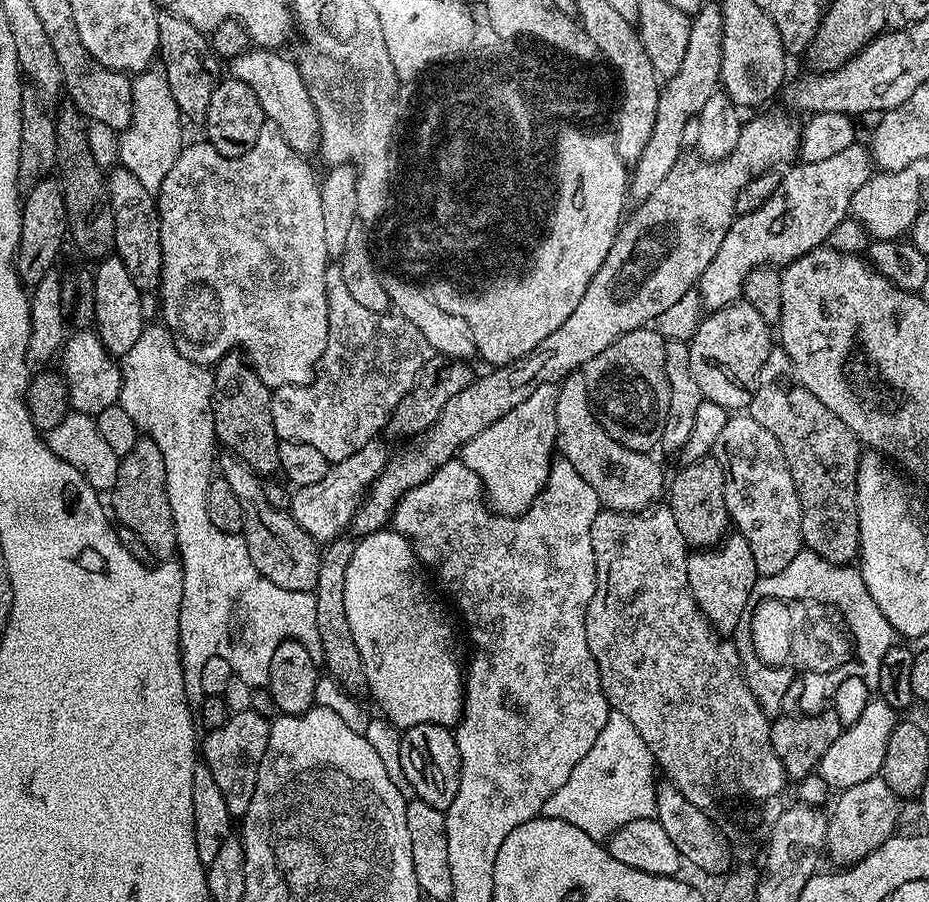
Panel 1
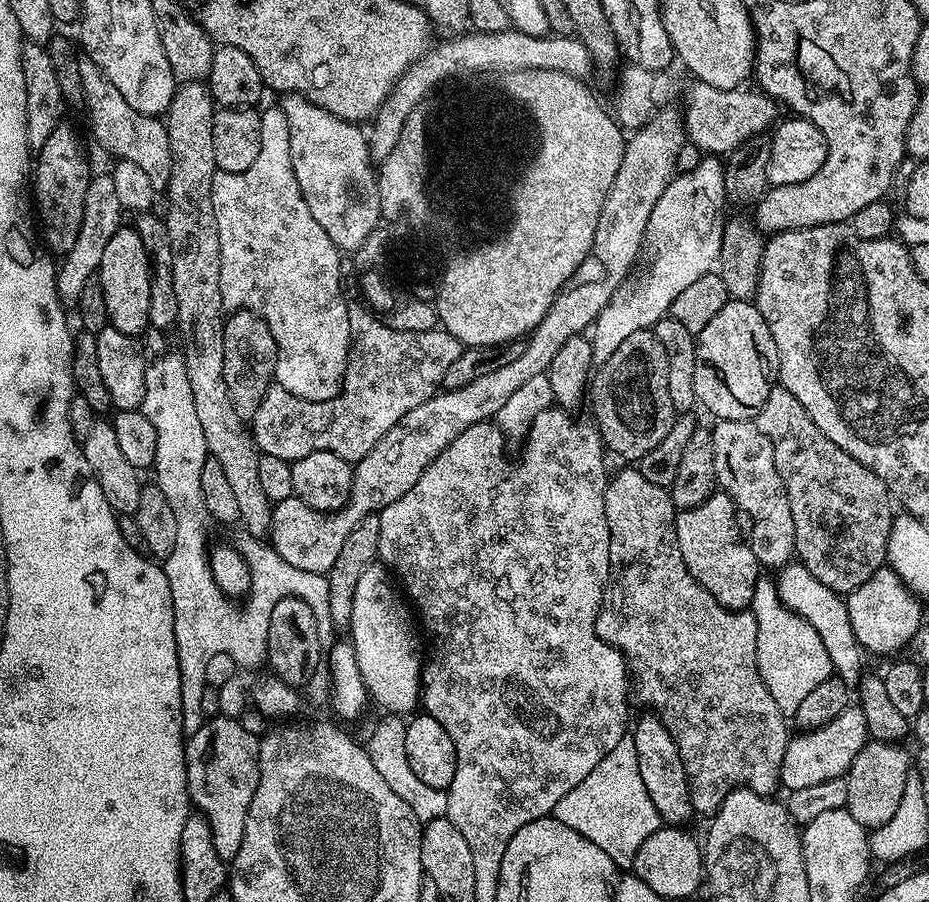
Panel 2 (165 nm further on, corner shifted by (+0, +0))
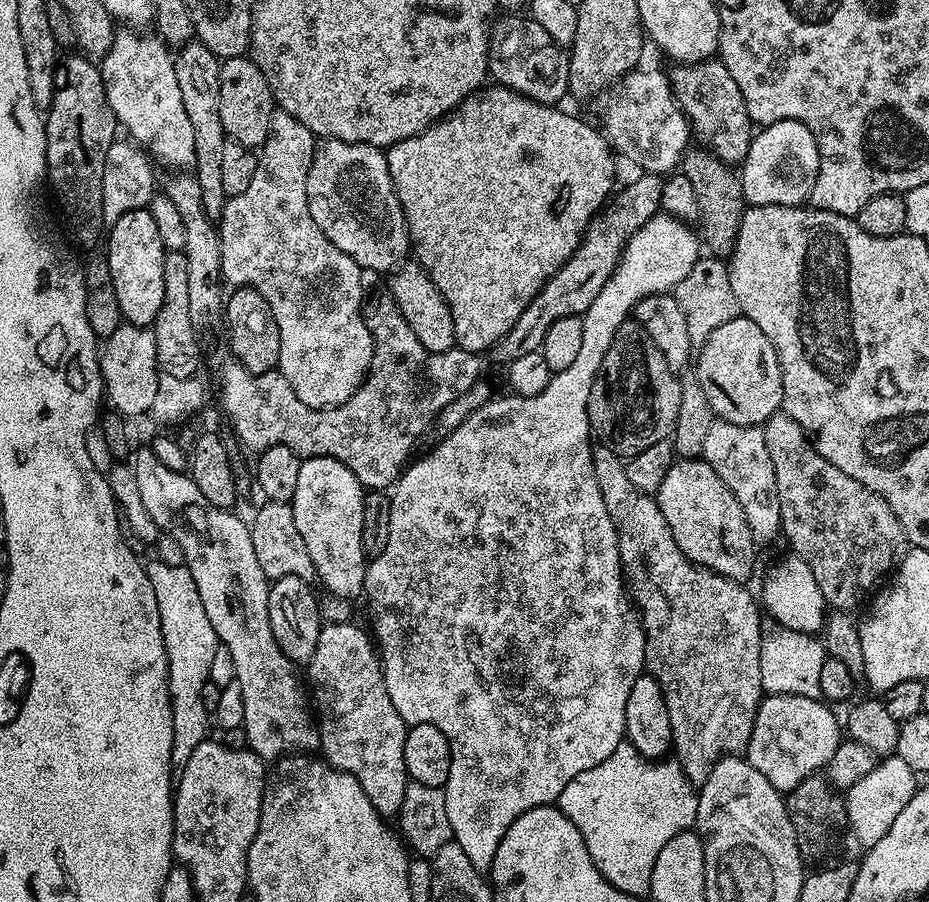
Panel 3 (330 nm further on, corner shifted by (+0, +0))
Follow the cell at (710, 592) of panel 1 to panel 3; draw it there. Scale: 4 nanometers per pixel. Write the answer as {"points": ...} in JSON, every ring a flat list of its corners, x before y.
{"points":[[680,458,666,470,662,486,654,493,657,506,678,542,678,550,702,568,737,582,747,581,756,564,758,545,752,539,746,514,738,506,738,498,730,494,730,486,702,458]]}

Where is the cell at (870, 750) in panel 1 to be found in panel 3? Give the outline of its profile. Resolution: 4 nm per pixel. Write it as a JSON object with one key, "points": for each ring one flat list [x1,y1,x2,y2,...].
{"points":[[790,694,765,695,760,701,746,759,781,794,791,792,807,776,815,776,827,769,834,758,842,741,842,724,841,721,840,724,836,721,835,714,827,707,831,708,823,699,815,700]]}

